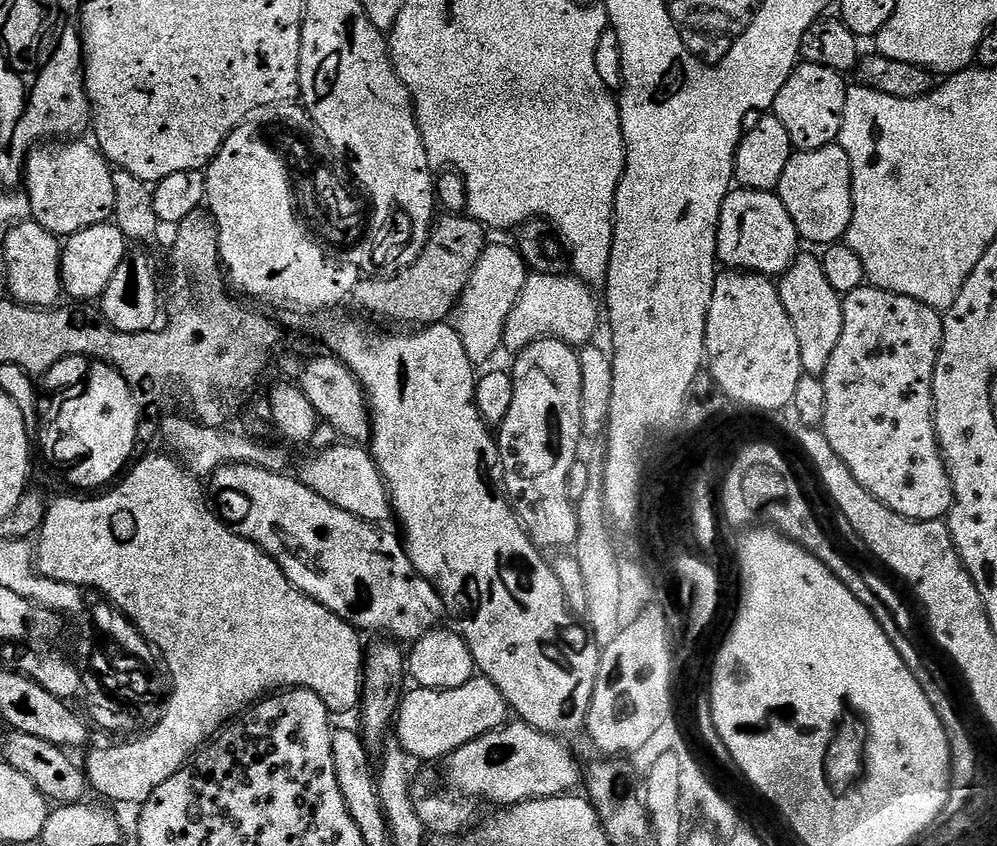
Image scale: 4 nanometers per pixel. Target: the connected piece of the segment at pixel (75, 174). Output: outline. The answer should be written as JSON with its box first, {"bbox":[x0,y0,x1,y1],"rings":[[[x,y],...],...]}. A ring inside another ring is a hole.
{"bbox":[23,142,116,238],"rings":[[[68,142],[65,148],[44,148],[40,146],[29,155],[24,166],[23,187],[28,187],[26,199],[30,216],[35,223],[50,230],[57,238],[67,238],[76,232],[86,230],[95,224],[107,224],[113,219],[116,203],[114,202],[113,169],[107,160],[91,143]]]}

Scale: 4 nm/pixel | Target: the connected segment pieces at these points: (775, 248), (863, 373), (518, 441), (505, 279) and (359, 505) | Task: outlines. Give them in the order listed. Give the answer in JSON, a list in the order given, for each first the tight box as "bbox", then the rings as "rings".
[{"bbox":[716,187,801,278],"rings":[[[737,187],[728,193],[716,239],[716,255],[719,263],[728,267],[725,269],[776,278],[792,267],[798,256],[796,247],[801,247],[801,244],[800,233],[776,192]]]},{"bbox":[822,286,952,518],"rings":[[[861,286],[851,289],[843,297],[844,321],[842,322],[842,338],[838,338],[838,346],[834,346],[834,354],[830,354],[830,362],[826,362],[826,370],[822,373],[824,390],[826,392],[826,414],[822,431],[846,466],[871,492],[884,501],[896,512],[904,516],[917,518],[936,518],[951,505],[952,480],[948,477],[948,467],[944,464],[944,455],[940,452],[940,443],[936,440],[936,411],[932,397],[932,383],[936,359],[940,353],[940,344],[944,340],[944,321],[937,309],[926,306],[922,301],[909,296],[899,296],[897,292],[885,292],[875,286]]]},{"bbox":[498,338,585,546],"rings":[[[555,338],[535,340],[515,353],[516,365],[510,368],[514,382],[514,402],[506,418],[498,425],[500,461],[504,467],[503,487],[514,501],[528,535],[541,546],[547,544],[575,545],[580,533],[580,517],[577,505],[568,488],[570,468],[581,455],[580,442],[585,439],[582,426],[582,367],[577,351]]]},{"bbox":[454,247,526,366],"rings":[[[485,247],[474,274],[470,274],[462,303],[454,316],[455,330],[462,338],[462,346],[466,346],[466,354],[474,365],[480,366],[483,360],[501,351],[506,320],[510,318],[510,310],[514,310],[516,299],[524,289],[525,279],[526,265],[515,247]]]},{"bbox":[302,443,390,517],"rings":[[[339,443],[322,449],[317,456],[312,456],[305,462],[302,473],[304,485],[356,516],[375,517],[375,512],[390,500],[388,485],[384,482],[384,475],[376,464],[376,458],[367,447],[359,443]]]}]

